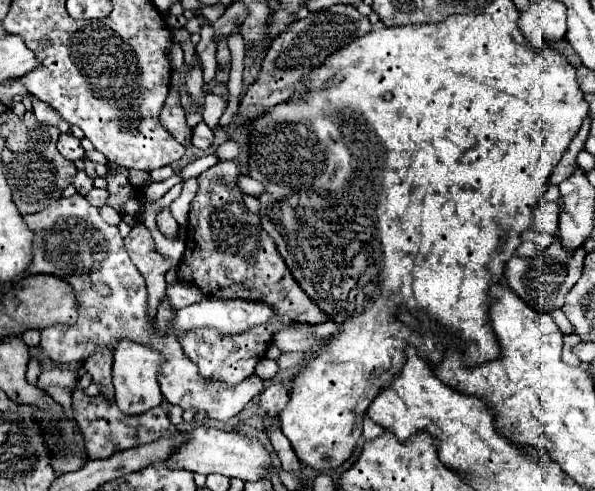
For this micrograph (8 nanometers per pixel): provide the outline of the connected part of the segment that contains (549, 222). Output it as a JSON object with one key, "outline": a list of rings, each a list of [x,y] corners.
{"outline":[[[542,200],[534,210],[536,228],[540,228],[552,236],[558,234],[558,214],[560,214],[560,206],[556,202]]]}

